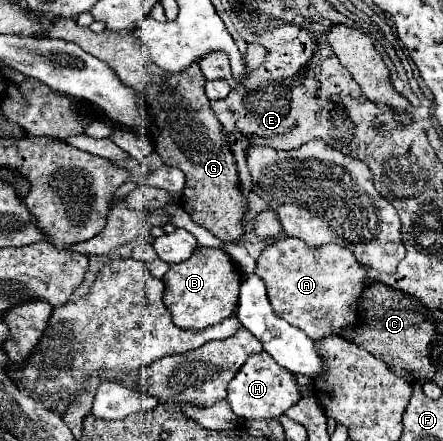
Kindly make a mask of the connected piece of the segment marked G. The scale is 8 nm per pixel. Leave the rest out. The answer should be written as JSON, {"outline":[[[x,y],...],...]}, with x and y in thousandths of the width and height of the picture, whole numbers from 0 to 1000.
{"outline":[[[133,41],[102,73],[115,86],[174,95],[192,118],[246,145],[282,195],[300,195],[300,204],[318,204],[327,213],[336,227],[336,254],[350,263],[359,290],[359,304],[350,308],[350,340],[377,376],[404,381],[422,408],[413,431],[413,476],[445,508],[481,526],[499,549],[544,549],[544,535],[553,531],[549,494],[562,476],[562,454],[544,431],[508,295],[472,240],[463,177],[449,145],[427,150],[427,159],[413,159],[409,168],[372,168],[372,159],[354,159],[354,150],[336,141],[327,104],[318,104],[318,91],[300,86],[291,73],[233,68],[214,77],[201,63],[169,54],[160,41]]]}

